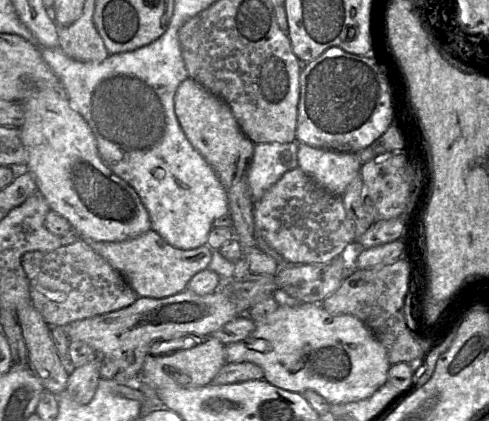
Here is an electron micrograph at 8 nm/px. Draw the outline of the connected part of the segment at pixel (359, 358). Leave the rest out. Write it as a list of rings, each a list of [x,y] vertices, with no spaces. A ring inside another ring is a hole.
[[[300,303],[297,306],[279,305],[244,340],[225,345],[226,363],[251,362],[260,366],[264,380],[290,391],[302,393],[313,390],[329,404],[357,402],[372,396],[387,382],[391,364],[387,352],[372,331],[358,318],[349,314],[333,315],[321,304]]]

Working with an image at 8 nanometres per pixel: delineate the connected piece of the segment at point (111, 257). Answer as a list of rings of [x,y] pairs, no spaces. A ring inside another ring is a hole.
[[[149,230],[120,242],[89,241],[92,249],[122,274],[139,297],[166,298],[187,289],[192,277],[205,269],[212,259],[212,249],[202,245],[181,250],[168,244],[157,232]]]

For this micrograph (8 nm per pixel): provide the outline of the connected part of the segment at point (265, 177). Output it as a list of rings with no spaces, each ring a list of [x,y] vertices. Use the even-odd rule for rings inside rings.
[[[298,142],[258,143],[254,146],[247,182],[253,202],[260,200],[286,172],[298,167]]]

